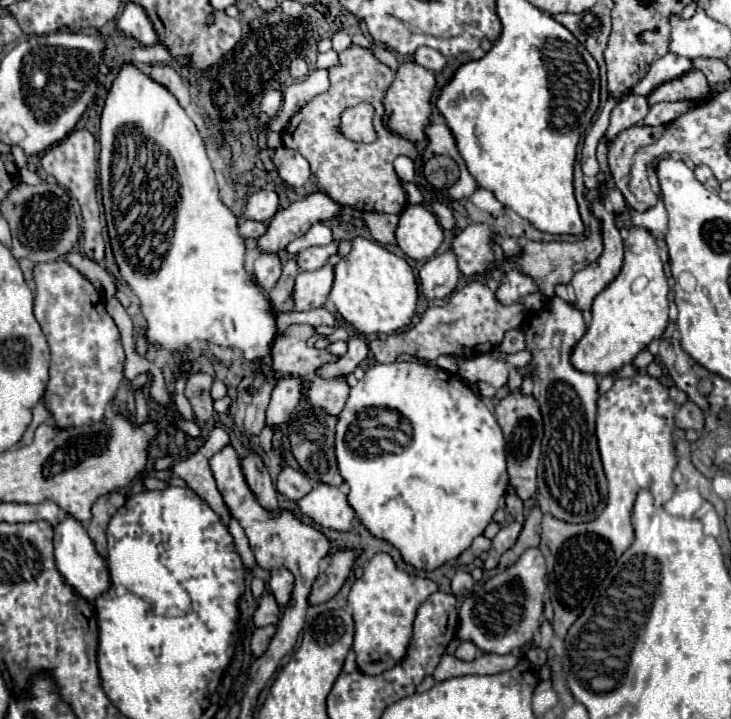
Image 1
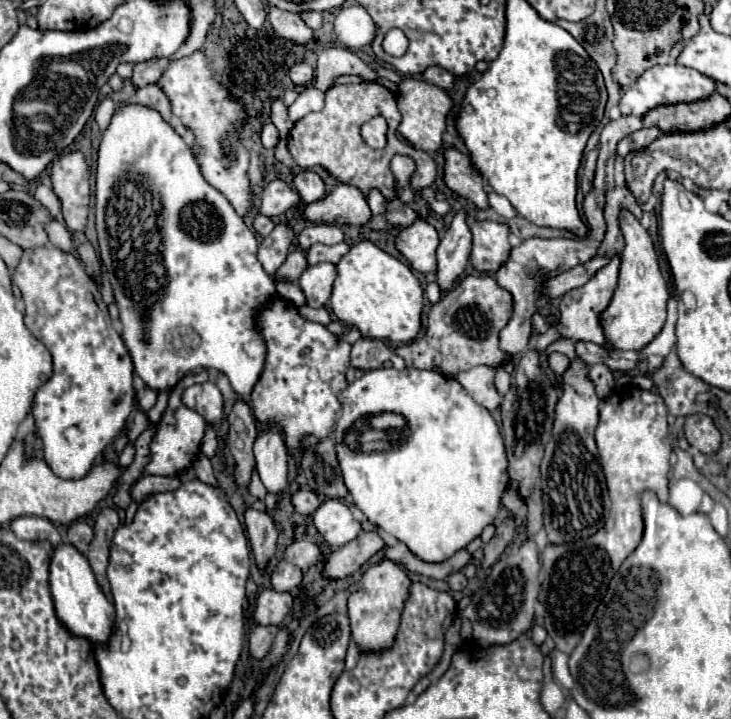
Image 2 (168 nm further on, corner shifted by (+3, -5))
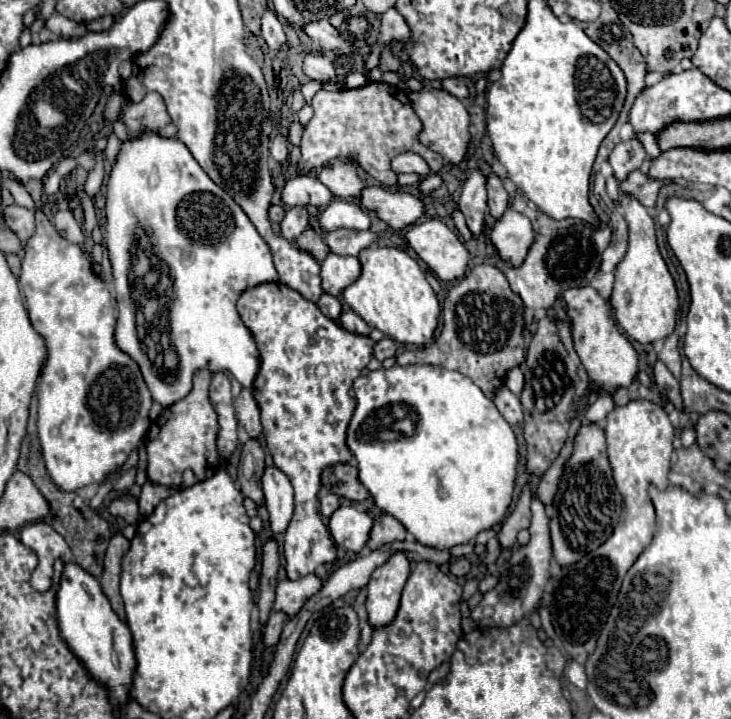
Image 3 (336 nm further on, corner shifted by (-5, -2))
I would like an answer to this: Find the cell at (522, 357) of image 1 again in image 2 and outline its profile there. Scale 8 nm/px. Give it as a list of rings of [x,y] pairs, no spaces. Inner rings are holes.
[[[614,255],[610,259],[610,263],[602,269],[598,269],[596,275],[584,287],[568,291],[560,301],[560,323],[558,323],[558,327],[550,327],[542,337],[536,337],[534,343],[530,343],[530,347],[534,347],[534,351],[544,351],[560,335],[576,339],[576,341],[592,341],[592,343],[598,343],[600,347],[606,347],[606,339],[604,339],[604,333],[600,327],[600,313],[606,309],[606,305],[612,299],[612,293],[618,285],[618,271],[620,271],[620,257]]]

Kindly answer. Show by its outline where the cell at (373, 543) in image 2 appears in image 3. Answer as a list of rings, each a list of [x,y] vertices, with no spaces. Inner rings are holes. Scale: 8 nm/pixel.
[[[382,514],[378,520],[374,520],[372,532],[370,532],[370,540],[368,540],[368,548],[376,550],[388,542],[396,542],[396,540],[406,540],[408,532],[406,528],[390,514]]]

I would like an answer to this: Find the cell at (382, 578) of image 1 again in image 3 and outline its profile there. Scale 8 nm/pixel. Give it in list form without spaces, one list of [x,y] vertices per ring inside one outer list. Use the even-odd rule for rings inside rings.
[[[404,552],[392,554],[378,566],[368,584],[368,620],[370,624],[384,626],[394,620],[400,604],[400,594],[410,576],[410,562]]]

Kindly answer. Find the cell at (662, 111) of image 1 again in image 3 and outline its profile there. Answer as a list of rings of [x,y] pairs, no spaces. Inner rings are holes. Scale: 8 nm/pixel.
[[[636,138],[616,144],[614,150],[608,156],[608,162],[614,170],[614,178],[618,182],[622,182],[622,180],[626,180],[626,176],[632,170],[640,170],[640,164],[642,164],[644,156],[646,156],[646,152],[644,152],[642,144]]]

